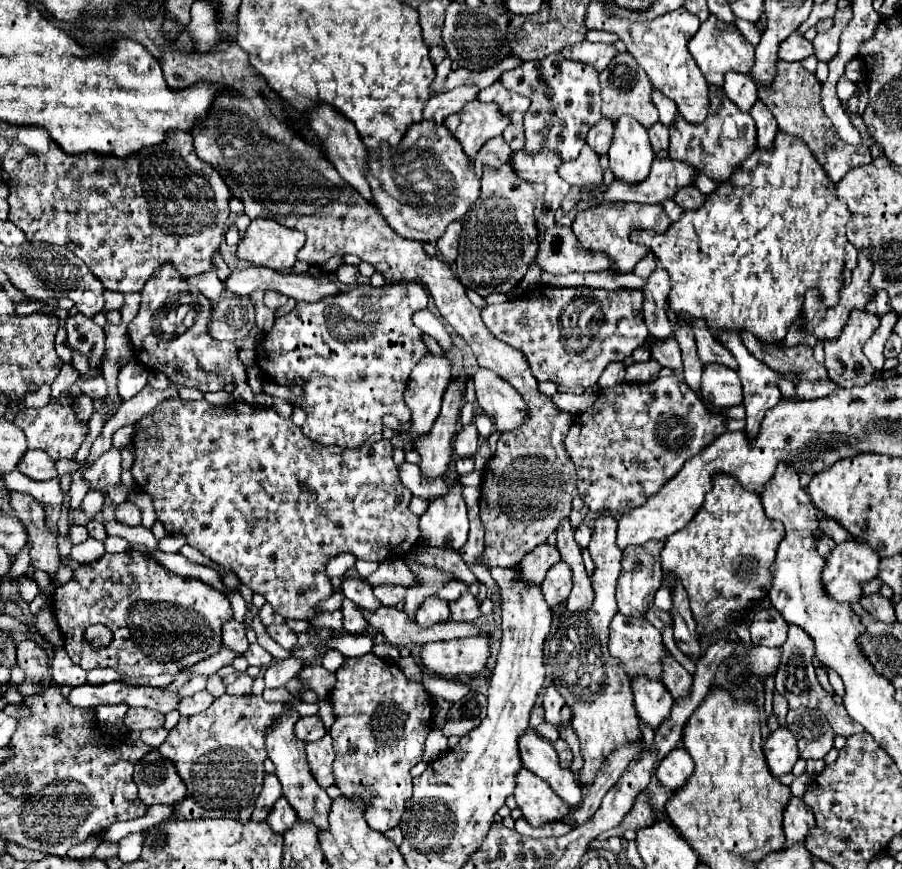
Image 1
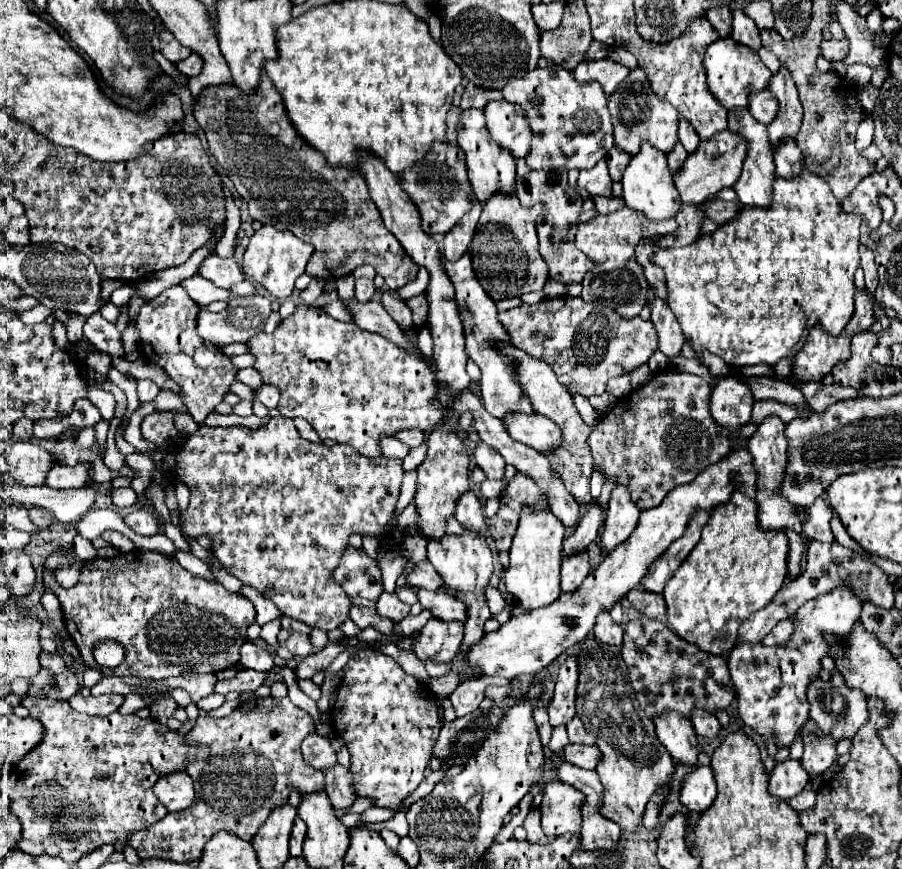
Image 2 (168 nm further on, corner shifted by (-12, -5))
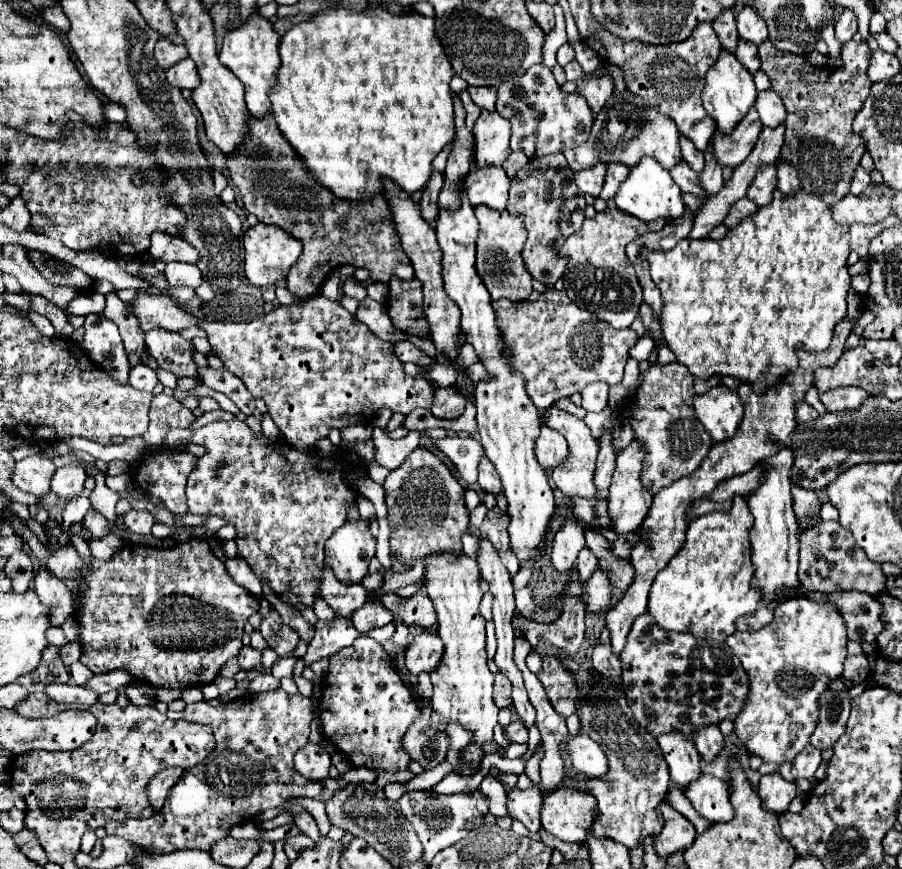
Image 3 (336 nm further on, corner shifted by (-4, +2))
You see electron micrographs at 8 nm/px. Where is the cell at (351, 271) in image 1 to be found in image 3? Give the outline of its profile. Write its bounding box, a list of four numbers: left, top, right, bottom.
[342,277,366,301]

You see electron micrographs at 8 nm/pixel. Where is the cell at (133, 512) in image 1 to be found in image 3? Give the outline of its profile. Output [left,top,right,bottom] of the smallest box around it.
[124,509,154,535]

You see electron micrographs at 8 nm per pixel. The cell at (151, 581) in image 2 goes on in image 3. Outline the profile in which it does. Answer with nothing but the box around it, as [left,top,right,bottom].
[26,535,260,689]

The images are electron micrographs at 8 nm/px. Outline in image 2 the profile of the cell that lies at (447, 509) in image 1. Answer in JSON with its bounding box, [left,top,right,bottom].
[428,532,494,682]

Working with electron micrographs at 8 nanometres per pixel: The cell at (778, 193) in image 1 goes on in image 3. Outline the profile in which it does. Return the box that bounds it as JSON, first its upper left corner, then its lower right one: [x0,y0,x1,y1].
[646,189,852,393]

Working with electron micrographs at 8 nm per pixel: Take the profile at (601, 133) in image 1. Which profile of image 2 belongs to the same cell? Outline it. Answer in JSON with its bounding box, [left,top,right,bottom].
[606,148,630,182]

